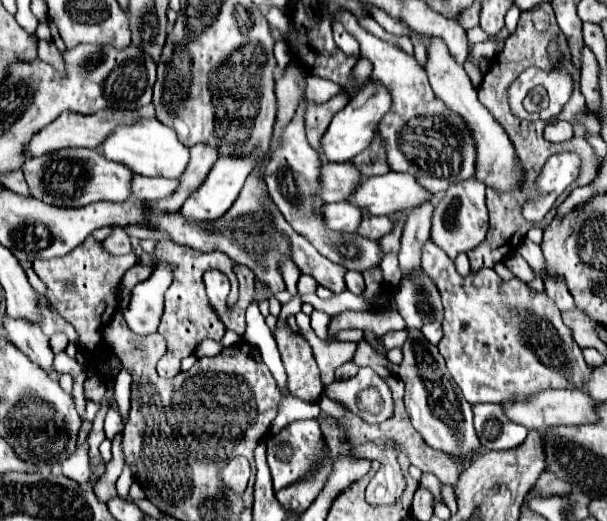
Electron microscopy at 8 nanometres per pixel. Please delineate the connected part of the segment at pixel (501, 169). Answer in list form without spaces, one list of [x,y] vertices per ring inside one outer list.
[[[430,36],[430,44],[428,44],[428,60],[426,60],[426,74],[430,80],[430,86],[434,90],[434,94],[446,104],[450,106],[450,110],[454,110],[456,114],[460,114],[468,128],[474,134],[476,146],[478,146],[478,170],[476,170],[476,178],[480,182],[484,182],[488,188],[494,188],[496,192],[510,192],[514,190],[518,184],[524,182],[524,172],[520,166],[520,158],[516,154],[514,144],[510,142],[508,134],[502,130],[502,126],[494,120],[494,116],[478,102],[476,90],[468,78],[468,74],[464,72],[464,68],[452,58],[452,54],[448,52],[448,46],[442,38]]]

